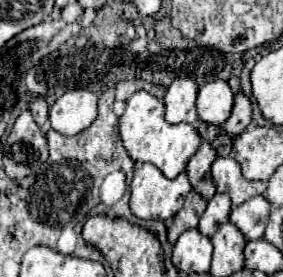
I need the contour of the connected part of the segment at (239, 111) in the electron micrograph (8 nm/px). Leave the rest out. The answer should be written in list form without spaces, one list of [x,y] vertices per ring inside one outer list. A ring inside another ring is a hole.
[[[238,93],[234,97],[234,107],[232,107],[232,115],[228,117],[228,121],[222,125],[222,129],[230,135],[230,137],[236,137],[240,135],[248,123],[250,123],[250,115],[252,115],[252,105],[248,101],[246,95]]]

